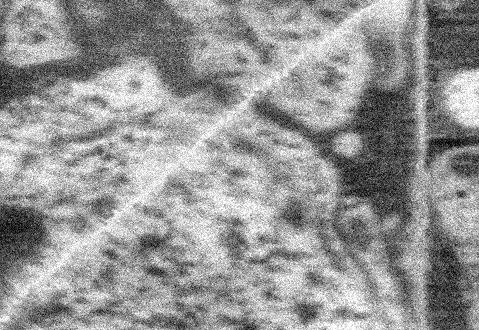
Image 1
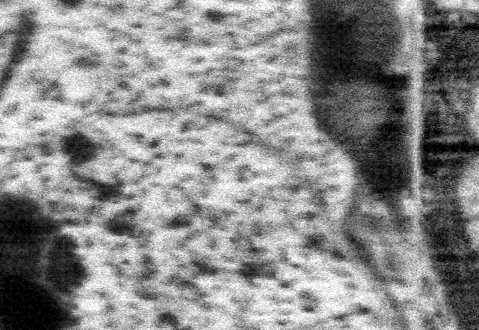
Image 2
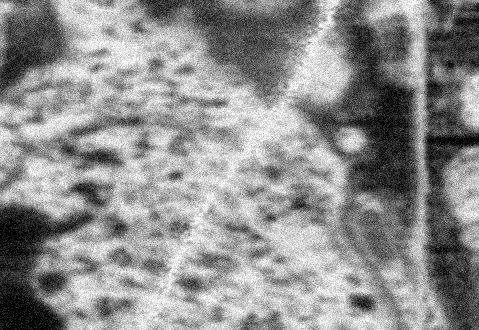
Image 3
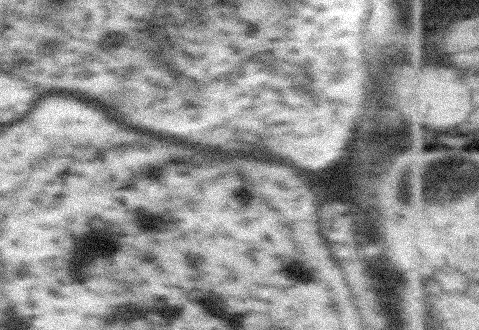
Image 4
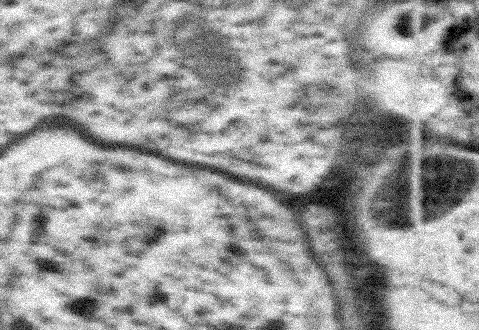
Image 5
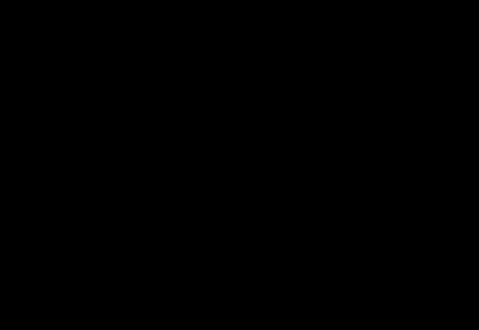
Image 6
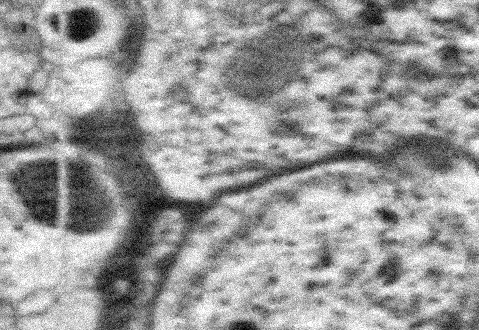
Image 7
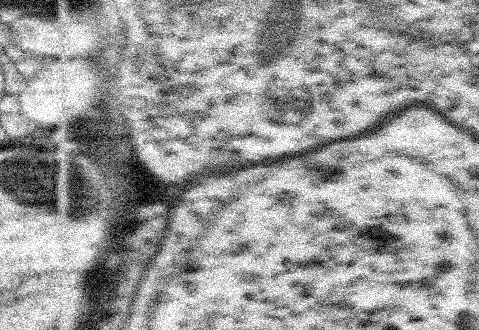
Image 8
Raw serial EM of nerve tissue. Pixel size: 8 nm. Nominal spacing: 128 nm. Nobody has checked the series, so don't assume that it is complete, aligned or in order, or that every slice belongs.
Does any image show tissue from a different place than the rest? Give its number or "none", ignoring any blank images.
none

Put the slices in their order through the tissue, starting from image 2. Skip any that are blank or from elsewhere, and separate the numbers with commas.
2, 3, 1, 4, 8, 5, 7

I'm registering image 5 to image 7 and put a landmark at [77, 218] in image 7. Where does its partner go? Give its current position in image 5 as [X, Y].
[401, 218]

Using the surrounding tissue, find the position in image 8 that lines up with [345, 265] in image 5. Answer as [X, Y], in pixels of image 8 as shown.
[133, 265]

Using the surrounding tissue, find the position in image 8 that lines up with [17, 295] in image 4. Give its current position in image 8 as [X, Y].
[461, 295]

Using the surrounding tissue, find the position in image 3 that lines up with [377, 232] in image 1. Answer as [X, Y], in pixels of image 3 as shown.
[376, 230]

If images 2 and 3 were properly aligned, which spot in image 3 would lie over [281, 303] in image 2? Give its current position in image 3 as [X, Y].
[286, 296]

